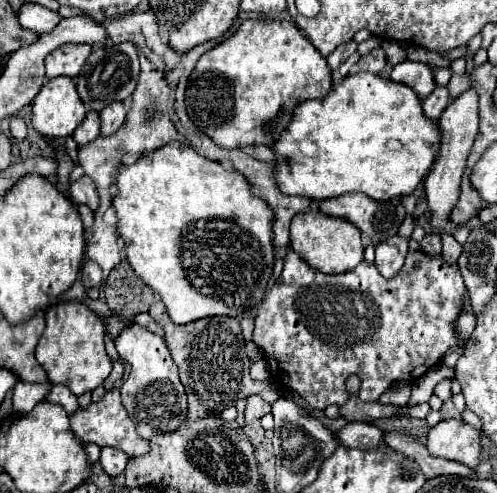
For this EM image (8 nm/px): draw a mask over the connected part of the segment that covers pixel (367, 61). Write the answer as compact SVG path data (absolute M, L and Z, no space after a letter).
M377 47L377 49L373 49L371 53L367 53L367 55L363 55L363 57L359 59L359 63L357 63L357 65L353 65L351 73L359 73L359 71L385 73L385 71L387 71L387 65L389 65L387 55L383 53L383 49L381 49L381 47Z

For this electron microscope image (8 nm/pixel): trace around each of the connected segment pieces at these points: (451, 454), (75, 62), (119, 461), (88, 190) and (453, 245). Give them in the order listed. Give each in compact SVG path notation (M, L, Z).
M447 419L429 429L427 449L433 457L443 457L475 467L479 463L481 451L479 437L481 433L471 425L457 419Z
M67 43L67 45L55 49L51 55L47 55L47 61L45 61L47 77L53 79L59 75L67 75L67 77L79 75L81 67L87 61L91 51L93 51L93 47L87 43L77 43L77 45Z
M103 447L99 461L101 461L103 471L105 471L109 477L117 477L119 473L125 471L125 467L127 467L127 463L129 463L129 457L123 455L123 451L119 451L119 449Z
M83 175L77 181L69 181L69 195L71 195L71 199L75 203L85 203L93 211L99 205L99 197L97 197L97 191L95 191L95 183L87 175Z
M441 235L441 243L443 243L443 259L447 263L457 263L457 257L461 255L461 245L455 241L453 235Z

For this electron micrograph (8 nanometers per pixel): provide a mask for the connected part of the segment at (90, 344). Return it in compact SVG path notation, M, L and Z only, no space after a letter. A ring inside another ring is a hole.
M63 301L45 311L47 329L37 345L37 361L47 371L51 383L67 385L77 397L97 389L111 373L111 359L103 343L101 319L81 301Z

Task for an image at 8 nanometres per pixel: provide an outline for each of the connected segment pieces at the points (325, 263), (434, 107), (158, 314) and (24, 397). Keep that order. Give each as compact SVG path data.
M307 211L297 213L291 221L291 247L295 253L299 253L313 269L321 273L347 273L355 269L363 261L363 241L361 231L347 223L345 219L327 217L319 211Z
M435 85L435 91L431 95L427 95L427 99L421 101L423 103L423 111L429 119L439 119L441 113L445 111L447 103L449 103L449 91L447 87Z
M161 301L151 305L149 315L165 329L165 343L179 367L179 377L189 397L189 423L221 413L225 407L249 395L261 395L269 403L279 399L275 383L257 383L249 377L251 361L245 353L245 339L235 317L205 317L195 323L175 325Z
M17 383L13 387L13 413L25 415L47 395L47 385L31 385L31 383Z

